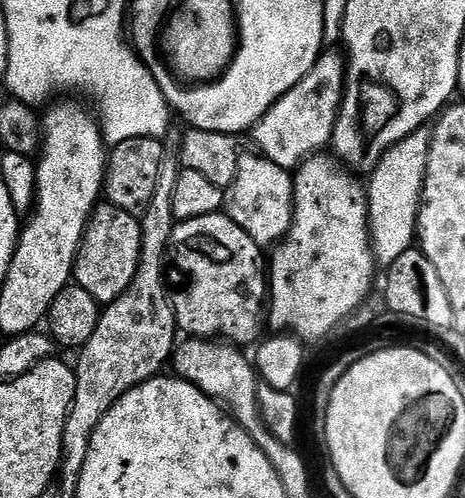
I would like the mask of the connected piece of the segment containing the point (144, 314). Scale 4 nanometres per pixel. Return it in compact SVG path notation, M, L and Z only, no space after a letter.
M170 149L167 150L166 155L164 157L164 161L161 163L161 171L160 175L156 181L156 192L153 193L153 199L149 203L148 207L145 208L141 218L141 225L142 225L142 255L141 255L141 264L138 267L137 275L133 279L132 285L125 291L124 294L120 296L120 298L114 300L113 303L109 304L102 313L100 319L100 326L97 329L97 333L93 334L92 337L89 339L88 343L81 348L80 354L80 361L76 363L75 368L75 375L77 376L77 393L76 397L74 398L73 409L70 410L70 415L66 419L65 425L65 436L62 439L63 443L63 466L62 466L62 473L63 476L66 475L70 478L70 481L75 480L79 475L81 475L81 471L83 469L84 461L87 459L87 455L90 452L90 441L92 440L93 433L95 429L99 425L99 421L115 406L118 399L127 394L131 389L134 387L138 387L140 384L145 383L149 379L155 378L165 367L163 367L164 363L166 364L171 360L173 353L176 348L176 344L178 338L176 339L176 333L178 334L178 326L177 326L177 316L174 314L173 309L173 302L169 300L168 295L166 299L166 287L164 285L164 277L162 275L162 263L164 261L164 253L169 250L170 244L170 237L173 230L175 230L175 219L176 216L174 214L174 195L176 185L178 184L179 177L182 172L182 166L180 162L179 154L174 150Z

